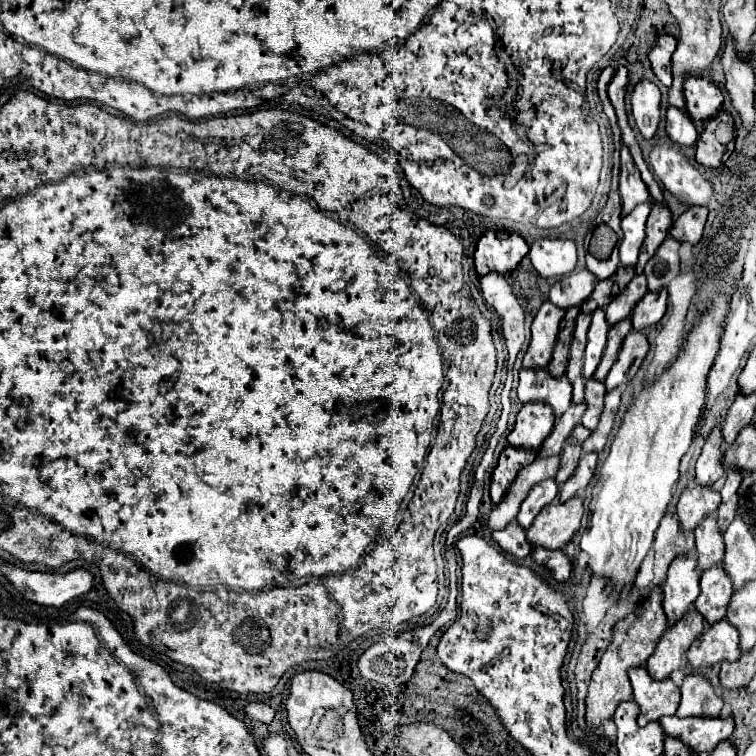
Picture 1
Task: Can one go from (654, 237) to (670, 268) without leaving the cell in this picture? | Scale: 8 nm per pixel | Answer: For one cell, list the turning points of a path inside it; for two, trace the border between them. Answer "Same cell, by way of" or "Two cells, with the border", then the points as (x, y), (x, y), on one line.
Two cells, with the border (643, 274), (648, 261), (654, 257), (660, 245), (669, 236)

